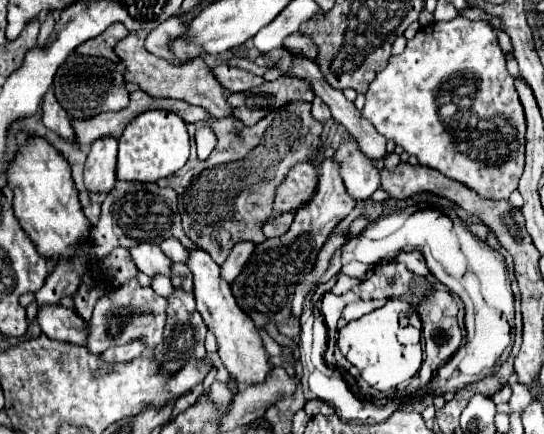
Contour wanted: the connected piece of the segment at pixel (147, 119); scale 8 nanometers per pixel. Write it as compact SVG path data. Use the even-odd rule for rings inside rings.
M146 111L138 115L118 139L118 167L116 177L120 181L140 181L150 183L162 177L170 177L180 171L190 153L186 123L170 111Z

